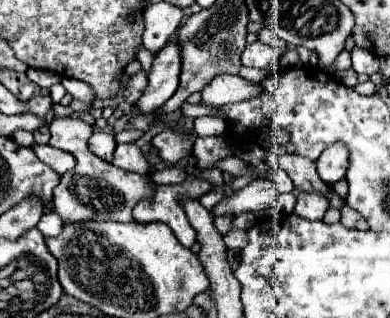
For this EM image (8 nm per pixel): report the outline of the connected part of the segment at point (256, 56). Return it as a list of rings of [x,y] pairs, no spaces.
[[[255,41],[251,45],[245,47],[243,55],[241,55],[241,63],[245,67],[257,67],[257,69],[265,69],[269,67],[269,63],[275,59],[275,51],[269,49],[269,45]]]

